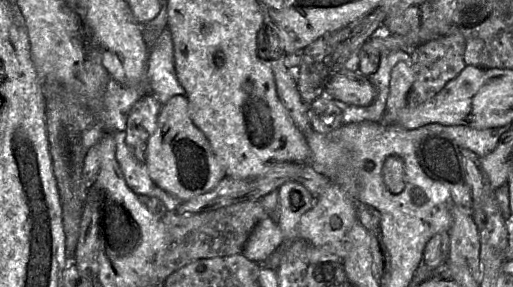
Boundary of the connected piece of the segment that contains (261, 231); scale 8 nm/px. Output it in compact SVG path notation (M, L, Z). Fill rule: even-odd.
M264 217L253 229L241 254L252 262L264 263L286 242L276 222L271 217Z

